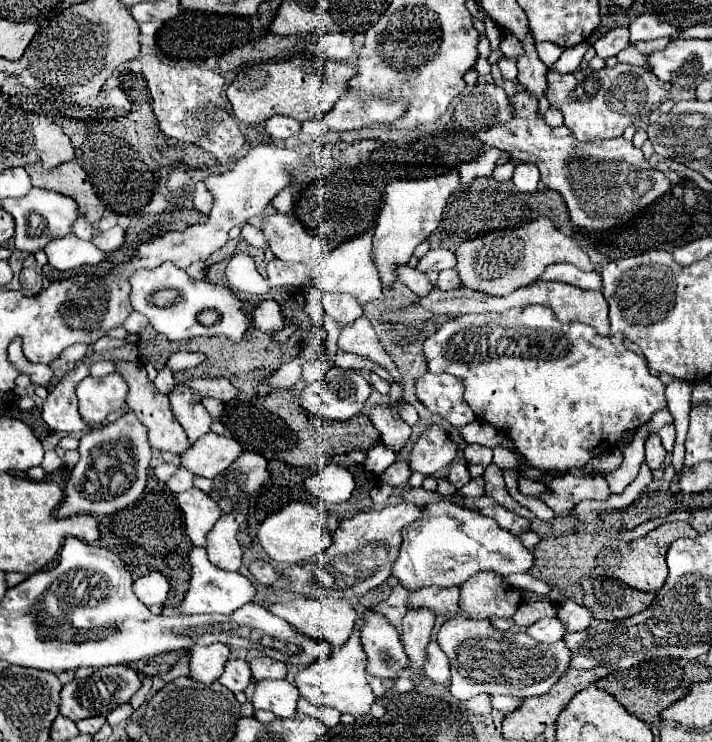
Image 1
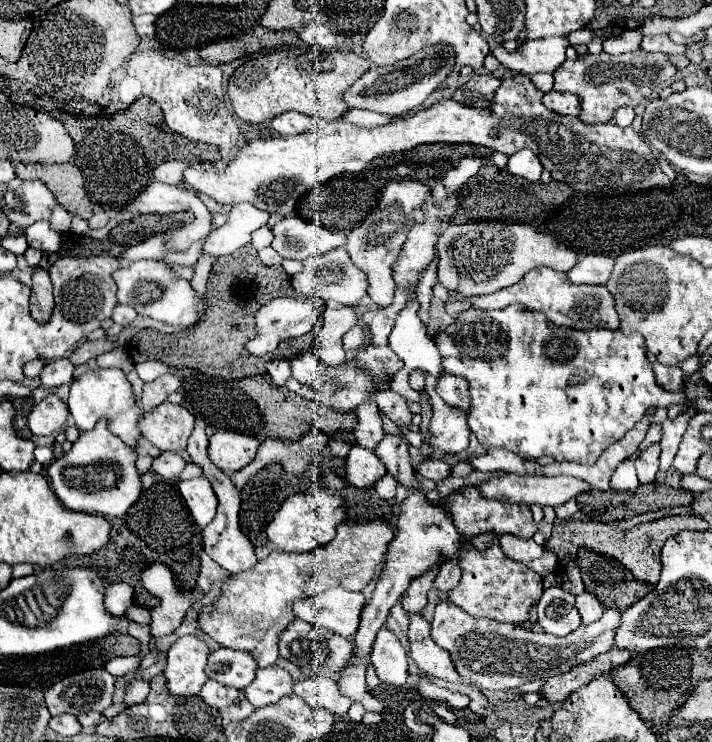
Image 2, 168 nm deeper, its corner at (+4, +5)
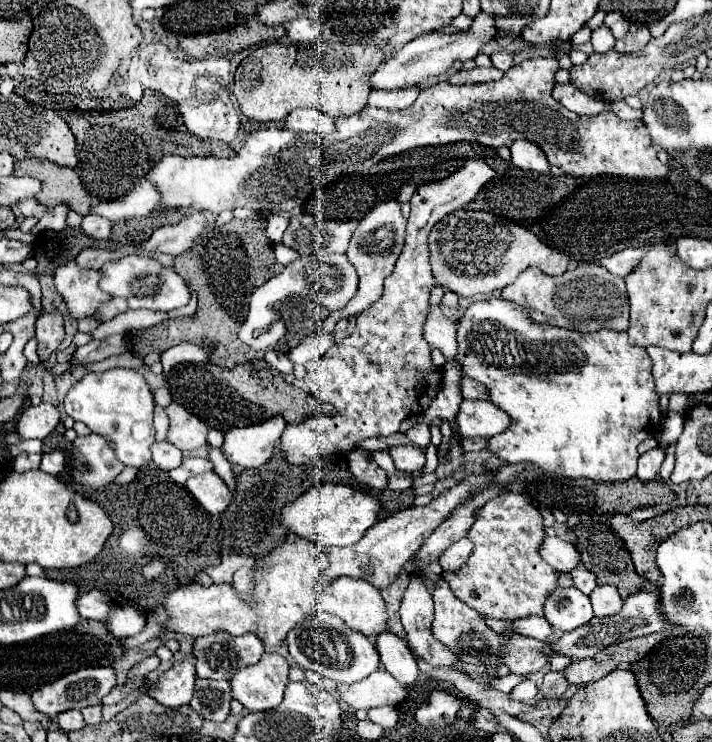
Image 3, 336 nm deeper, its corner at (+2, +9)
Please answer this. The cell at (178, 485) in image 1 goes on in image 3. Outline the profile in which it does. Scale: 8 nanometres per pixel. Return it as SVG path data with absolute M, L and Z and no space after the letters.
M164 440L152 444L152 458L160 470L172 470L182 462L182 452L174 444Z

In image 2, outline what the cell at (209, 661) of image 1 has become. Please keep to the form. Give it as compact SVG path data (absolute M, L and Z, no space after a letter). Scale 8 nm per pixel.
M182 636L168 650L168 666L164 676L168 678L168 688L174 694L194 696L208 682L204 672L210 648L200 636Z

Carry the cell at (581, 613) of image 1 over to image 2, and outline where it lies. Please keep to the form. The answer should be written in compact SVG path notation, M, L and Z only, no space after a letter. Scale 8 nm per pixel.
M582 592L576 596L576 608L580 612L582 624L590 624L594 620L600 620L600 616L604 612L604 606L594 596L590 596L588 592Z

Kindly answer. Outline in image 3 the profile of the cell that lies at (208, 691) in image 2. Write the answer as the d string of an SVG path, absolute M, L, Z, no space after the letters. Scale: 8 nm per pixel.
M196 680L190 706L206 720L224 722L230 712L230 688L226 680Z

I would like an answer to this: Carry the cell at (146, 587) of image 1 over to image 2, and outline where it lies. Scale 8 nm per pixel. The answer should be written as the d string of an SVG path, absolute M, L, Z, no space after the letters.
M116 582L112 586L108 586L108 592L106 592L106 606L110 608L110 612L118 614L118 616L124 616L128 606L134 602L134 596L136 596L136 590L132 584L126 584L126 582Z

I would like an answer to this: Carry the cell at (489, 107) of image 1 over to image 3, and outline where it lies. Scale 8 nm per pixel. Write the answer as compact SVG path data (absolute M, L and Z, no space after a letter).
M490 66L490 68L472 68L472 70L460 70L460 72L450 74L448 82L450 84L474 84L474 82L498 80L500 76L504 76L504 72L500 72L494 66Z

